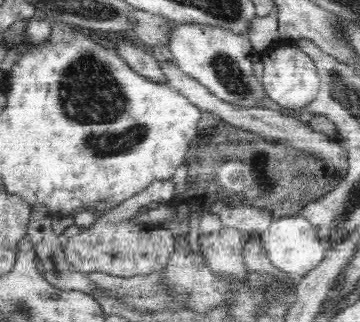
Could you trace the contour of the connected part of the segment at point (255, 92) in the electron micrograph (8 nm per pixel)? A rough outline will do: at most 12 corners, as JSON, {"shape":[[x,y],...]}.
{"shape":[[174,23],[176,65],[212,94],[264,107],[246,35]]}

